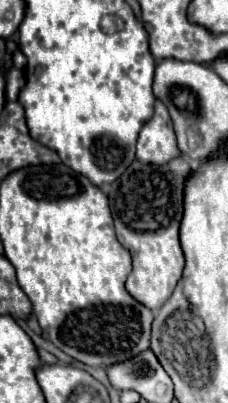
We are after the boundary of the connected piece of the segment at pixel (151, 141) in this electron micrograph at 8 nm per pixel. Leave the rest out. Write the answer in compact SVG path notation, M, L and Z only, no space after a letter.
M156 100L154 116L140 130L136 158L148 164L166 164L178 154L180 150L176 148L176 136L172 130L172 120L168 116L168 110L160 100Z

